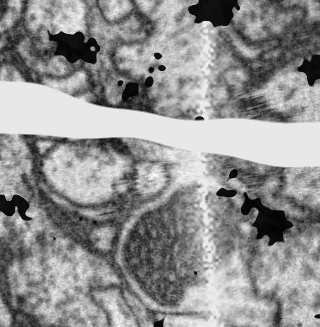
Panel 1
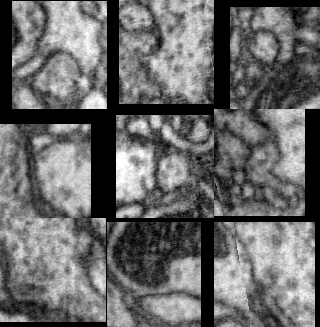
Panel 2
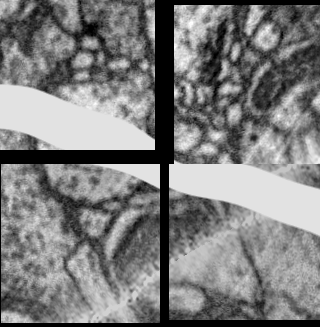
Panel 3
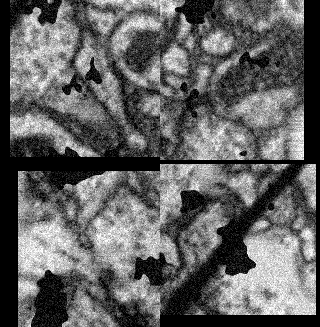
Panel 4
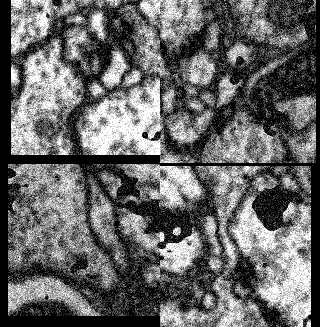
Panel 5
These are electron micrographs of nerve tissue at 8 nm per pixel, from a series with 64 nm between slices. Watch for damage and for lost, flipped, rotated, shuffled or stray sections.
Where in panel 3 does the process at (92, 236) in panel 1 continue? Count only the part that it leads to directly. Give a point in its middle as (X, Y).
(94, 222)

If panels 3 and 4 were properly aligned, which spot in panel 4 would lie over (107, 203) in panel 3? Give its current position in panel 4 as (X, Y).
(113, 8)

